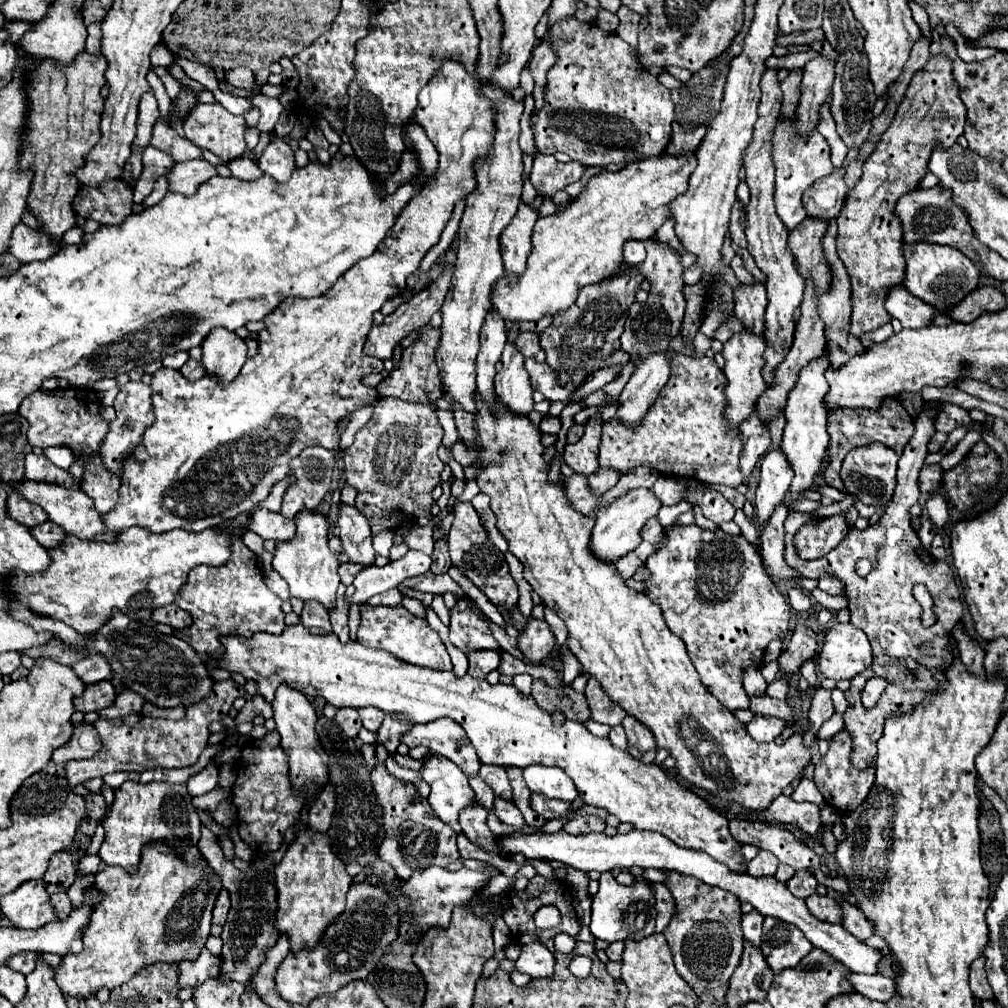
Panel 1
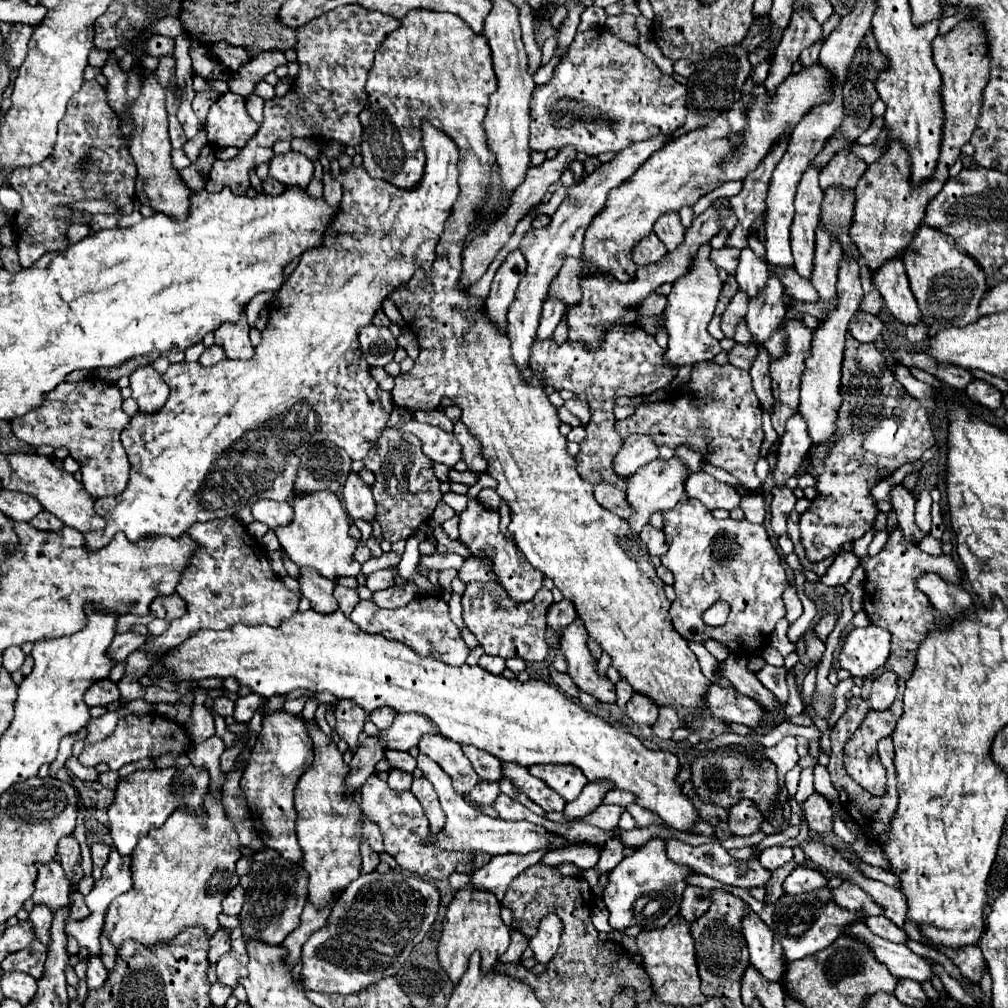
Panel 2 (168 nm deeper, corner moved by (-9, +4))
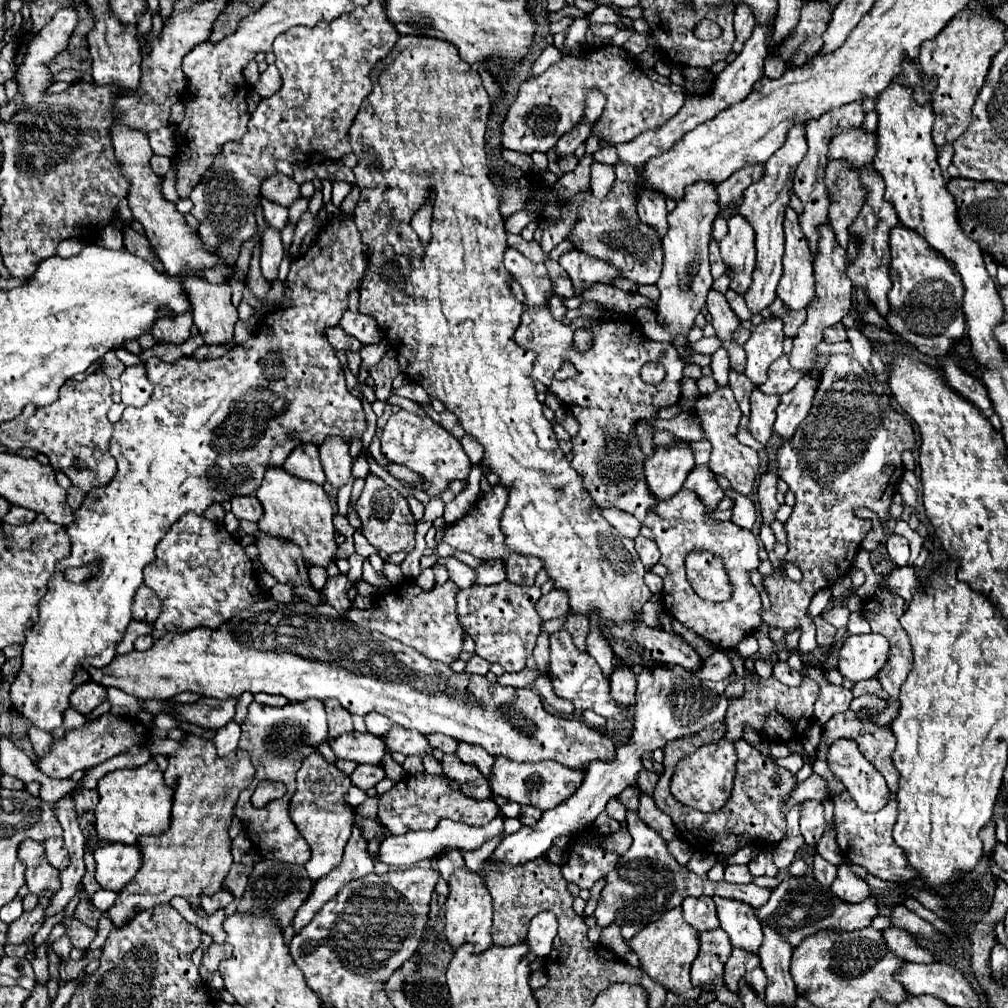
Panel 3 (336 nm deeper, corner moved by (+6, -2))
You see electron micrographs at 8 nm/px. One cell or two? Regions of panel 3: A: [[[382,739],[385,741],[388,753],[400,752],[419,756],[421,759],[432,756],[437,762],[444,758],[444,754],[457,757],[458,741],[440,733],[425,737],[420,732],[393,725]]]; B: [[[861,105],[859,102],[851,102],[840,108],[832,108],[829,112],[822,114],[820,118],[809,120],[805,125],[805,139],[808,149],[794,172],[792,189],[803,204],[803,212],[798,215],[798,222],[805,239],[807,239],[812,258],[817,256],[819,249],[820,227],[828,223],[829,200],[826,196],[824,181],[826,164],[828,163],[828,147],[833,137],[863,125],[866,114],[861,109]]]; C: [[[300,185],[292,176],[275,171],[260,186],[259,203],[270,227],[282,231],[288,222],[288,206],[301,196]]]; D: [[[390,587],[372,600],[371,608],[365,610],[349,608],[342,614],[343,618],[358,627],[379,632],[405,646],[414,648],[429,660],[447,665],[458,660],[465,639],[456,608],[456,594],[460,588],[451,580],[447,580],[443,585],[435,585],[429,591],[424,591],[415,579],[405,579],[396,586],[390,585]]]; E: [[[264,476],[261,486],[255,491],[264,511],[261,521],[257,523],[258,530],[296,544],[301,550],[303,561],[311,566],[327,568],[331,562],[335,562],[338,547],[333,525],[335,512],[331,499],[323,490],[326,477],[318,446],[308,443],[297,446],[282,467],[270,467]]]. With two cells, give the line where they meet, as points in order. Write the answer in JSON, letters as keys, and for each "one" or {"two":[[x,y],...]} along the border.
{"A":{"two":[[427,737],[426,740],[433,747],[437,747],[444,753]]},"B":"one","C":{"two":[[260,195],[273,201],[286,207]]},"D":"one","E":{"two":[[281,467],[291,475],[313,481],[322,487]]}}

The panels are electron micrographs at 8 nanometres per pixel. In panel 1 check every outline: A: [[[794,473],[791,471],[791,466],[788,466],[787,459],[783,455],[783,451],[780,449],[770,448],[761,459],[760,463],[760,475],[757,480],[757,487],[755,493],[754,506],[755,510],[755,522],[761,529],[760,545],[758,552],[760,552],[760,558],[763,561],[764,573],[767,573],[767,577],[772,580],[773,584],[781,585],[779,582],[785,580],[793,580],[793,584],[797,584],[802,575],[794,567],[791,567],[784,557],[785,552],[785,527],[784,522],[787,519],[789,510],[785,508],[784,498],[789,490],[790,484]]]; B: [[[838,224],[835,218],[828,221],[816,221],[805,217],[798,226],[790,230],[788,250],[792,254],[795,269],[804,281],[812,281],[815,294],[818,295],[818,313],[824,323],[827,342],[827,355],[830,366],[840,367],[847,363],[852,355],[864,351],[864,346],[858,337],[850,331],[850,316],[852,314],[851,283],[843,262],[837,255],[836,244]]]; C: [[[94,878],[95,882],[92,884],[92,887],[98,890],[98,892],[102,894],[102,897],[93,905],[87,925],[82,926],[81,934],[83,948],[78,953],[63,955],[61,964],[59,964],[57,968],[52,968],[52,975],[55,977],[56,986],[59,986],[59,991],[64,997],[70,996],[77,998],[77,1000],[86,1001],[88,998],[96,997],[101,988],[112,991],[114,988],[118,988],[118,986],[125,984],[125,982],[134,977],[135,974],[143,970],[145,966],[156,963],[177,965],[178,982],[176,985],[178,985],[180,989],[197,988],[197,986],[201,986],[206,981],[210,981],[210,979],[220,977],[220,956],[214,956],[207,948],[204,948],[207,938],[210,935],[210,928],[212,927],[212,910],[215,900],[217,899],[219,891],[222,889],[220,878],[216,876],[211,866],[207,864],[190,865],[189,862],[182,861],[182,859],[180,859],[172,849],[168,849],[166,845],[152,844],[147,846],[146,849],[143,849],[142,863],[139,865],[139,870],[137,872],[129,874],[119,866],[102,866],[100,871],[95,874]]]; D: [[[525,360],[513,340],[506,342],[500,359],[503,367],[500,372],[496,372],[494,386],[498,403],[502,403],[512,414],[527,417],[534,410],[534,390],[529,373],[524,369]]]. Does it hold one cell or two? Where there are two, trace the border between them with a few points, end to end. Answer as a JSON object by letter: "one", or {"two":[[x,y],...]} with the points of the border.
{"A":{"two":[[783,505],[781,504],[774,511],[762,531]]},"B":{"two":[[826,221],[821,247],[830,271],[830,281],[827,290],[818,295]]},"C":{"two":[[204,948],[195,959],[183,959],[177,966]]},"D":"one"}

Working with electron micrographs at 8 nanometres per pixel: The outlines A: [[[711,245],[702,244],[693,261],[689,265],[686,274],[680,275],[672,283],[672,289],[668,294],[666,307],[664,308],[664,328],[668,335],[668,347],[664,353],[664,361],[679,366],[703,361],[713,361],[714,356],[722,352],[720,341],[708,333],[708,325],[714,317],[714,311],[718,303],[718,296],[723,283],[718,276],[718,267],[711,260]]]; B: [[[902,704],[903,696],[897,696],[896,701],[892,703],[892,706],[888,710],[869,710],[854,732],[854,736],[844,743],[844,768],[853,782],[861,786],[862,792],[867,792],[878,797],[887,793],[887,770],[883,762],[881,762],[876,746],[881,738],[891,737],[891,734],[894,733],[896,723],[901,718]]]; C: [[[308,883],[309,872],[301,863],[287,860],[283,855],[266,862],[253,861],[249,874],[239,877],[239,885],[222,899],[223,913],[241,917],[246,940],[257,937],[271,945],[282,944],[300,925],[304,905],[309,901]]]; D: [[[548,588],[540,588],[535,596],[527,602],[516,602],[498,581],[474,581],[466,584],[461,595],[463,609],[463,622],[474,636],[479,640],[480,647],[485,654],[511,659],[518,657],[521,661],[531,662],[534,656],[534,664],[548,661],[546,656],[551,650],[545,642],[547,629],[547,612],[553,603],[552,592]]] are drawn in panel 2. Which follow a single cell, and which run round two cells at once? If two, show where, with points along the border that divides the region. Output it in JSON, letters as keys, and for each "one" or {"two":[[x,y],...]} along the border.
{"A":"one","B":"one","C":{"two":[[239,885],[244,889],[244,899],[239,915]]},"D":"one"}

